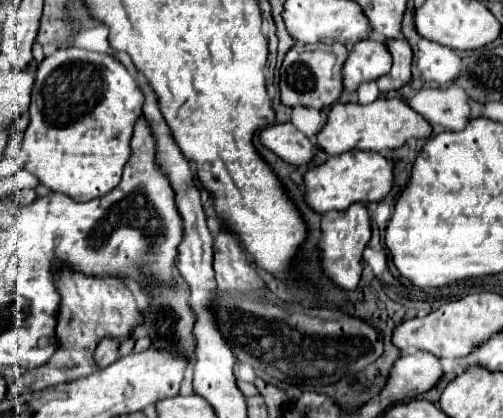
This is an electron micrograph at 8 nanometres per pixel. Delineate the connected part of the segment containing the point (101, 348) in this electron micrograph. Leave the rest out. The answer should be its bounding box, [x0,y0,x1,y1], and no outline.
[95,337,121,369]

